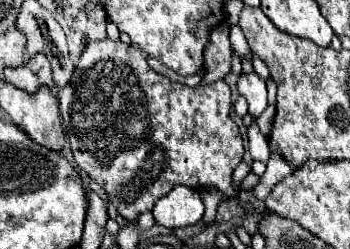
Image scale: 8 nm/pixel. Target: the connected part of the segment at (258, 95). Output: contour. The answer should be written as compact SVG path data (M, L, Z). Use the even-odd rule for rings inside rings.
M255 72L253 74L241 74L241 78L237 82L237 90L247 100L249 114L253 118L259 118L261 112L267 108L267 88L265 88L265 80L261 80Z

